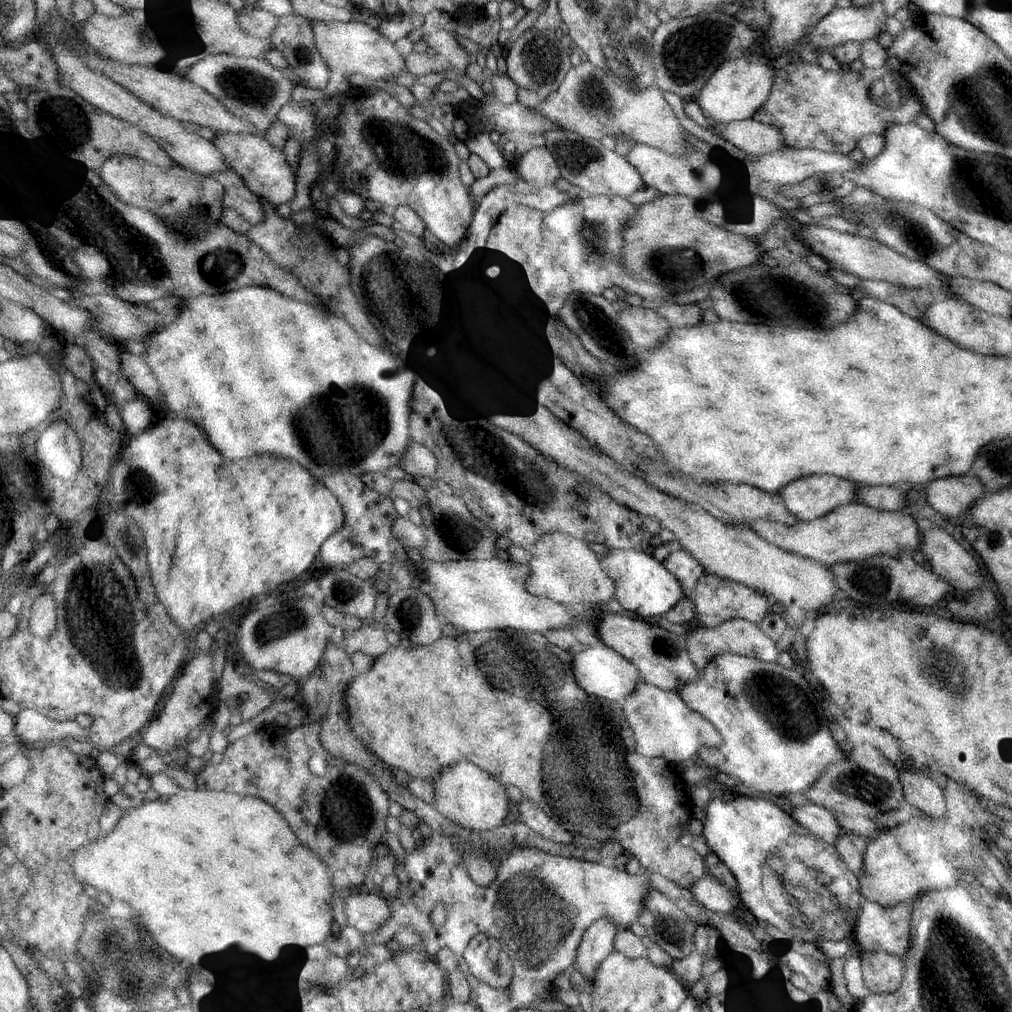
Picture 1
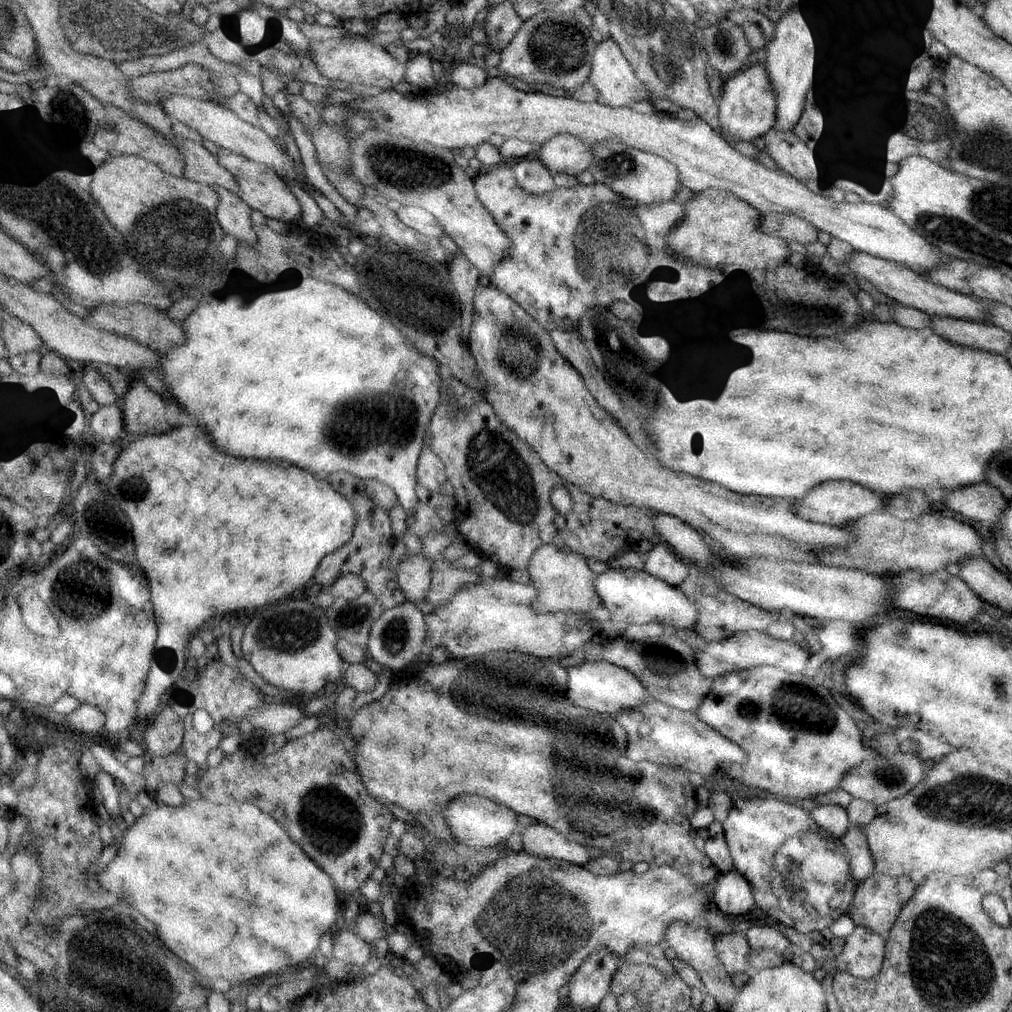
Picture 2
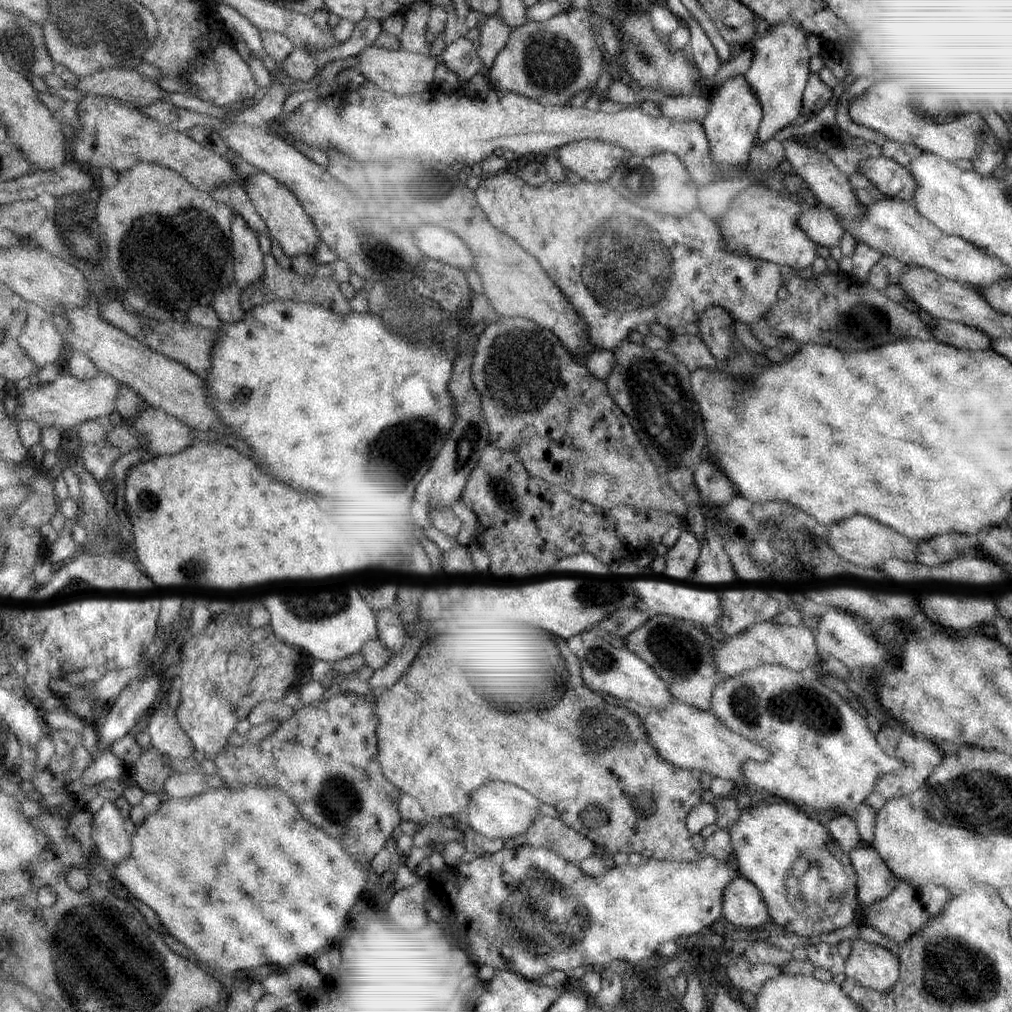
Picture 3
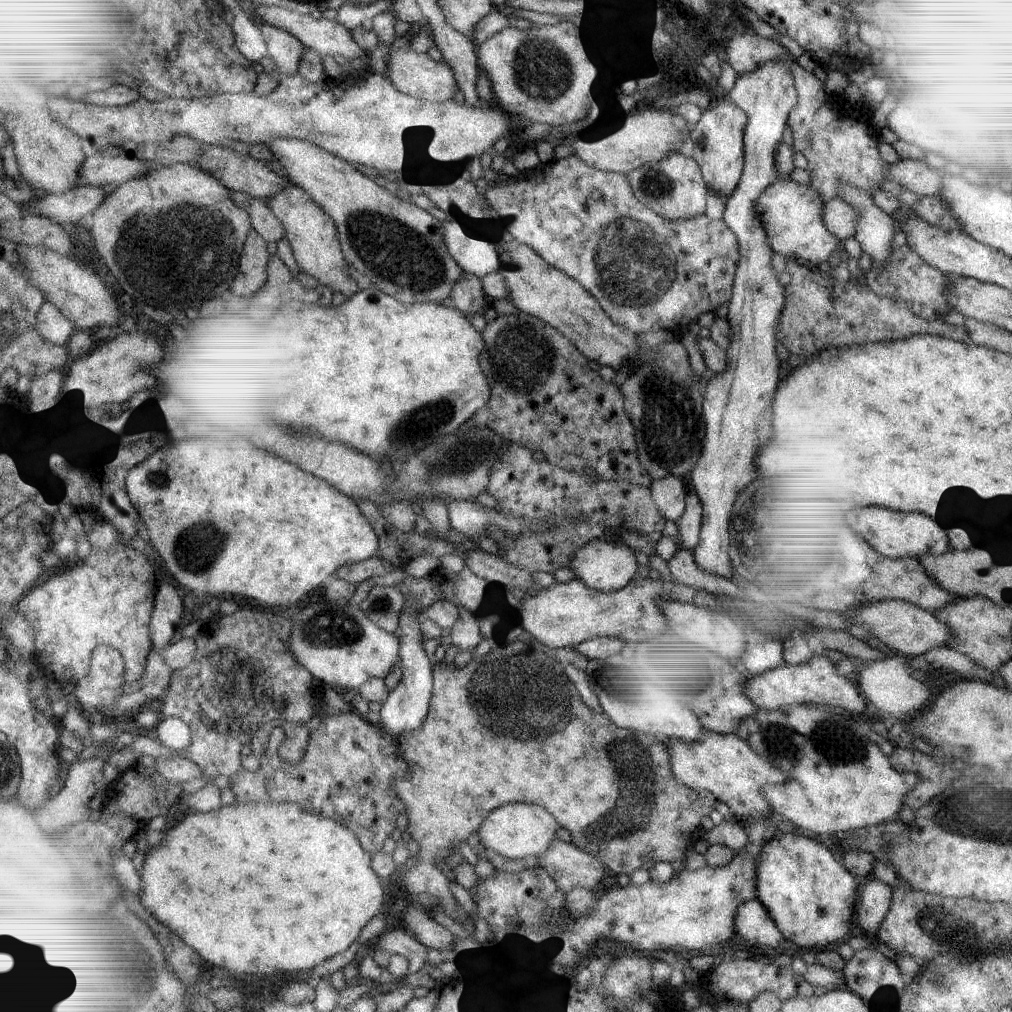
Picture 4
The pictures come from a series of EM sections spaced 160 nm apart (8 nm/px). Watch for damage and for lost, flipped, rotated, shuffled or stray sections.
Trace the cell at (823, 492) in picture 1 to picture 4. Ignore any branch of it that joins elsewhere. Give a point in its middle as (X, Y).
(895, 535)

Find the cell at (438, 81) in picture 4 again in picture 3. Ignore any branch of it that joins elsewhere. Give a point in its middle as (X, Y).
(399, 71)

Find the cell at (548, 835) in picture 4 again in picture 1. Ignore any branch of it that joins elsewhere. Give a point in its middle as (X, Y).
(475, 800)

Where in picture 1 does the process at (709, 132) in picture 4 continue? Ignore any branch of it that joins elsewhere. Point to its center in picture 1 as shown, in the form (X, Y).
(736, 92)

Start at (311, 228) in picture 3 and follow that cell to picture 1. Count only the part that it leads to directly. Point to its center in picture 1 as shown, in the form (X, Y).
(262, 166)

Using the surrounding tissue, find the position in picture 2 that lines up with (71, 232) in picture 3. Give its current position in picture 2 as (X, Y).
(62, 228)

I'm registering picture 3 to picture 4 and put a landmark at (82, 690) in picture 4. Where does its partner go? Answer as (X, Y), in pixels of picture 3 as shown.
(82, 675)

